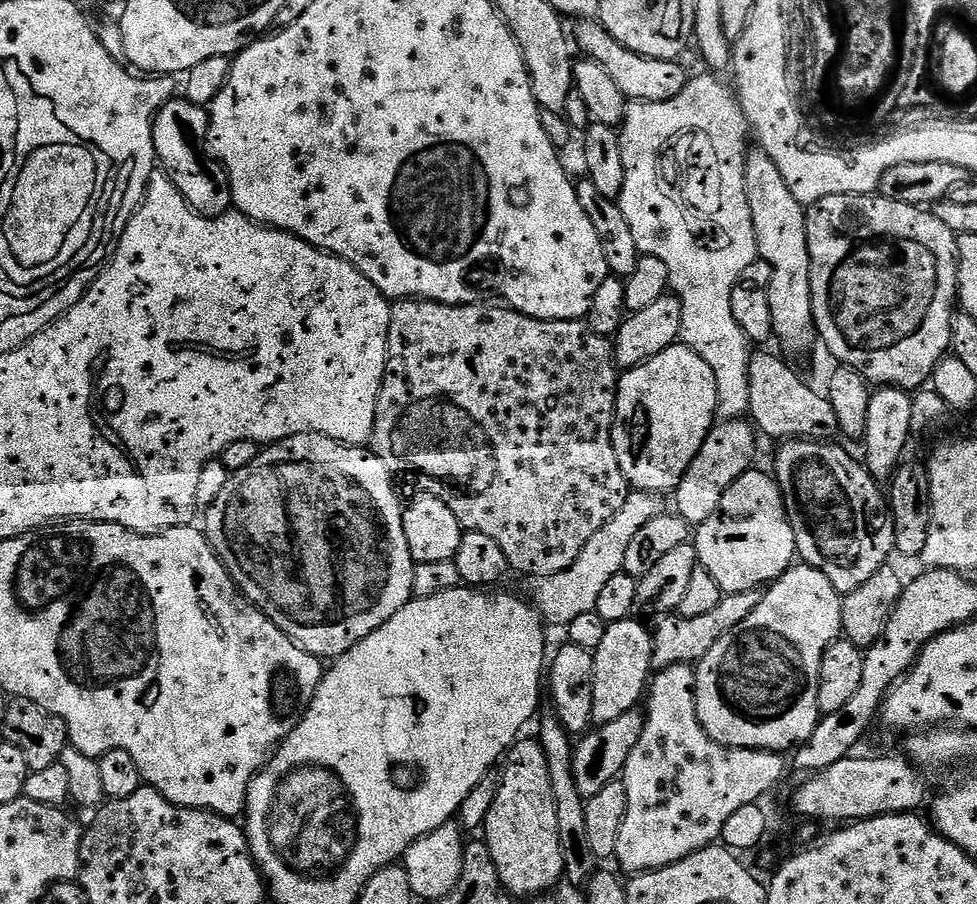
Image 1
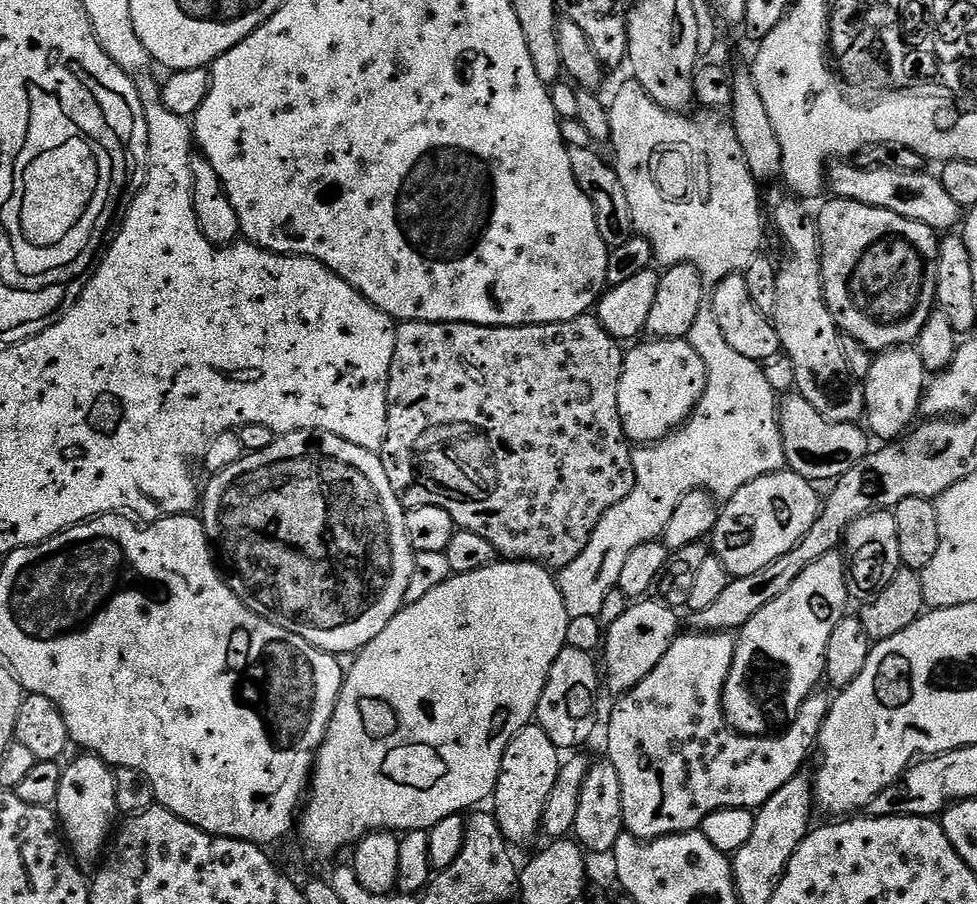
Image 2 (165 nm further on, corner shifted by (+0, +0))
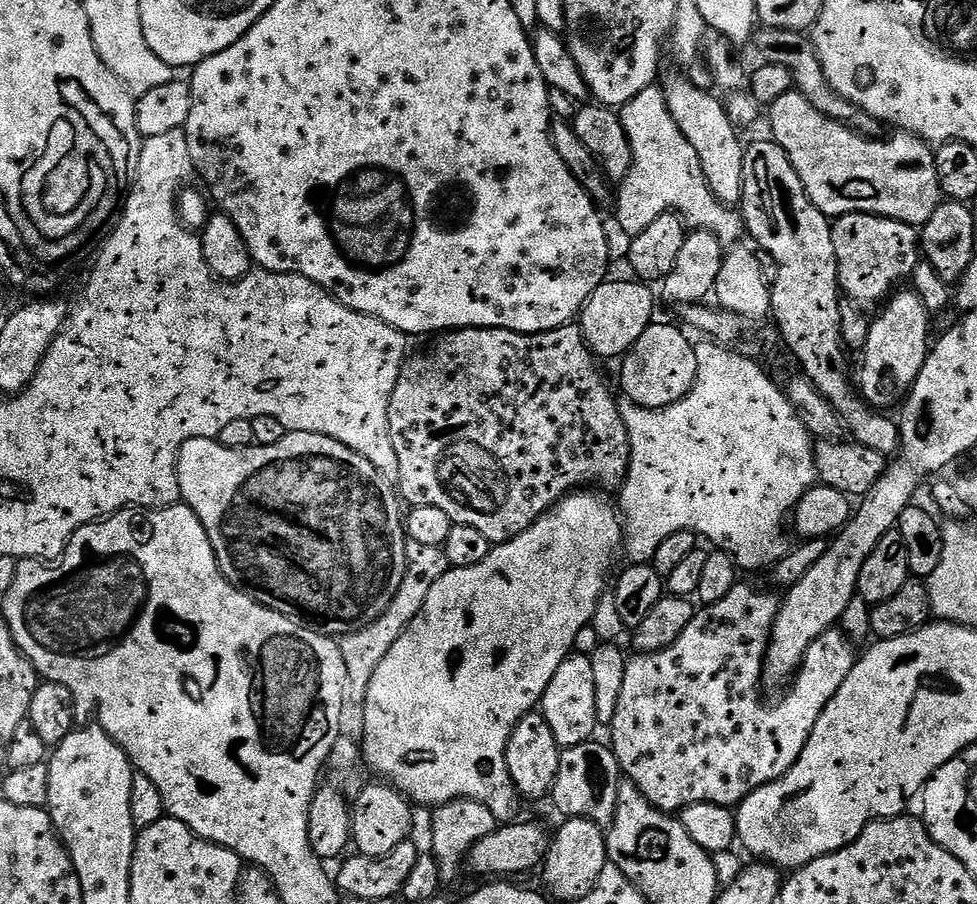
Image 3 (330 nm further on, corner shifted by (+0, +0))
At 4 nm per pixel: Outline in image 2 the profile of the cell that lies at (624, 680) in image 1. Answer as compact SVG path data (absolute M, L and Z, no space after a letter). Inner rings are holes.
M644 598L639 602L627 605L625 613L613 624L606 628L603 637L602 676L606 681L606 688L615 694L623 694L634 690L662 658L666 658L666 650L676 641L681 631L680 624L676 621L677 609L661 602L659 599ZM680 628L680 629L679 629Z

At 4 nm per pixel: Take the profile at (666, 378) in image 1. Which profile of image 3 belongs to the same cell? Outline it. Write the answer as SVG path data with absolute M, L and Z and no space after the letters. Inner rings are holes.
M654 322L634 342L634 346L629 350L628 355L623 357L620 368L620 384L624 387L623 395L637 404L640 408L669 408L674 402L678 402L696 384L698 374L698 358L693 341L688 341L678 329L672 324L660 324Z

